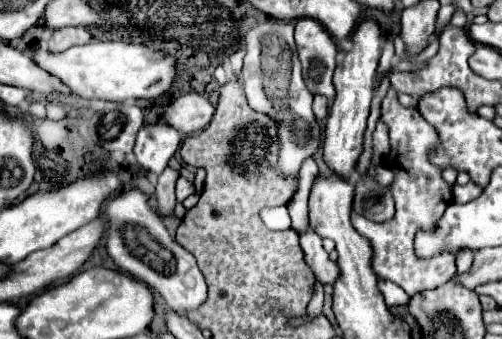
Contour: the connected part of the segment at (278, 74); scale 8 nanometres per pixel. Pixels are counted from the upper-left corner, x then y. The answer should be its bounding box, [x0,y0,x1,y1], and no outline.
[242,22,320,172]

